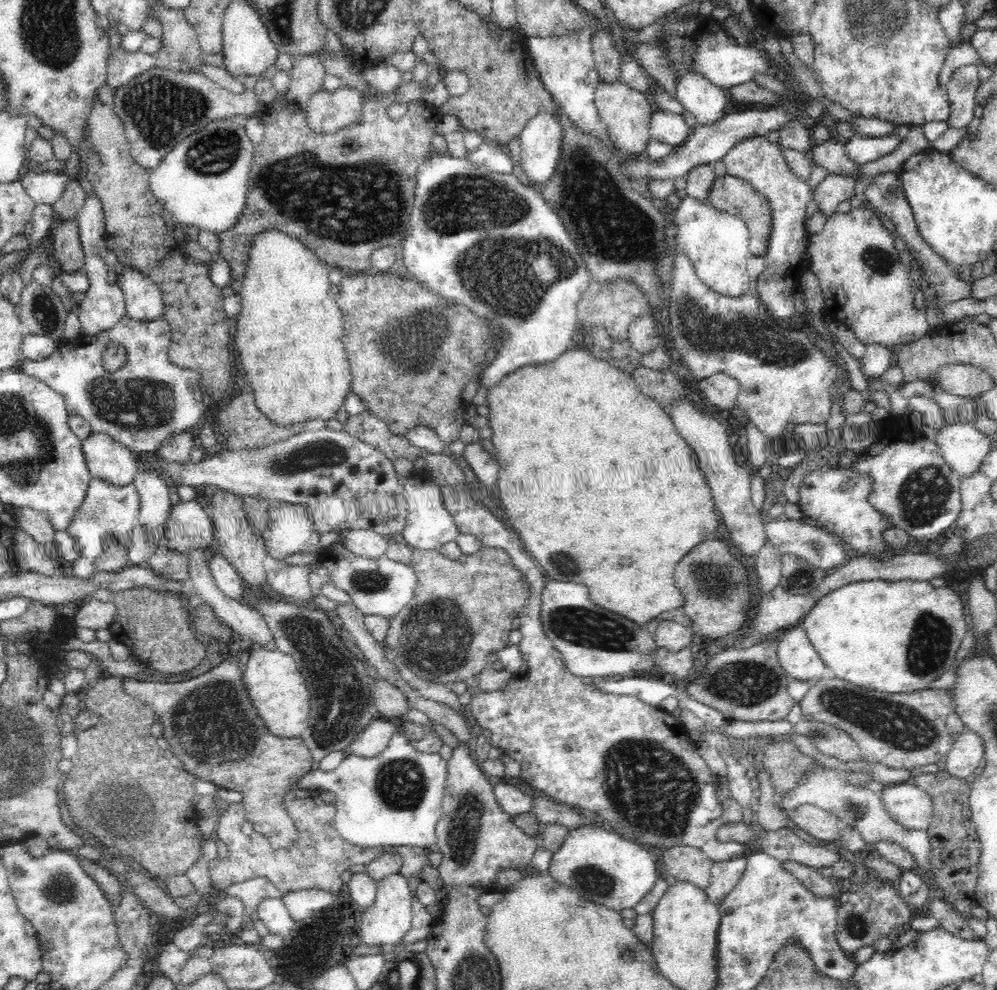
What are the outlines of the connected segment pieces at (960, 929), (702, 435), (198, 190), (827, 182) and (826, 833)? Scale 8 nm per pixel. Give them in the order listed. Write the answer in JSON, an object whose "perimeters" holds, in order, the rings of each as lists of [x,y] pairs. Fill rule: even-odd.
{"perimeters":[[[[932,894],[929,904],[929,915],[934,917],[940,926],[944,927],[947,931],[959,935],[960,938],[980,938],[970,929],[967,916],[955,912],[948,902],[938,899]]],[[[674,399],[668,404],[667,412],[675,430],[696,453],[697,462],[707,478],[716,509],[722,514],[722,524],[730,533],[730,542],[743,556],[754,557],[759,548],[762,548],[762,544],[768,541],[768,535],[764,532],[762,516],[752,503],[750,487],[752,471],[749,466],[744,468],[740,465],[739,452],[728,441],[730,433],[726,432],[726,426],[715,420],[708,410],[696,409],[689,399]]],[[[216,119],[183,138],[160,165],[151,170],[150,190],[160,207],[168,210],[178,223],[196,226],[198,230],[230,230],[241,216],[248,192],[255,145],[245,127],[233,119]]],[[[827,174],[813,192],[812,207],[823,212],[824,216],[830,218],[836,213],[840,202],[849,200],[854,195],[856,179],[852,175]]],[[[802,804],[794,810],[787,811],[787,815],[793,825],[802,828],[816,839],[827,840],[828,842],[839,839],[842,829],[840,820],[835,814],[827,810],[822,810],[822,808],[811,804]]]]}

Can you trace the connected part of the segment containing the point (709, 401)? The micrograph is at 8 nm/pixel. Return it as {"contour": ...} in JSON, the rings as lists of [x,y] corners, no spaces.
{"contour":[[[714,374],[700,381],[704,404],[712,409],[732,410],[737,404],[741,385],[726,374]]]}

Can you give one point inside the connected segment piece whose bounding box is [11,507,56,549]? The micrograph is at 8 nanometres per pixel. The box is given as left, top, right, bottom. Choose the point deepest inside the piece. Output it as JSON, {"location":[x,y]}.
{"location":[35,523]}

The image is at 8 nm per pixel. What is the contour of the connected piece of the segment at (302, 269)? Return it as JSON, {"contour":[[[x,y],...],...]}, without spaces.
{"contour":[[[265,230],[262,233],[258,233],[252,241],[251,249],[247,252],[248,253],[248,262],[247,267],[245,270],[245,273],[242,276],[242,285],[241,285],[241,291],[239,292],[241,294],[241,297],[243,298],[242,308],[241,311],[238,313],[238,326],[233,326],[234,328],[238,328],[238,330],[235,330],[234,334],[234,344],[236,344],[236,348],[238,348],[238,352],[240,352],[240,362],[242,362],[242,368],[244,368],[244,371],[246,371],[246,378],[247,383],[250,383],[252,391],[255,395],[255,402],[258,406],[258,409],[260,409],[260,412],[264,413],[265,417],[269,418],[269,421],[276,424],[277,426],[294,426],[299,425],[304,422],[308,421],[314,421],[314,420],[323,420],[327,422],[328,420],[336,418],[336,411],[338,409],[342,409],[344,407],[344,400],[348,398],[348,394],[351,393],[351,384],[352,384],[352,370],[350,367],[350,364],[348,363],[348,356],[345,349],[345,336],[344,336],[344,330],[343,330],[343,314],[342,311],[339,309],[339,306],[337,305],[337,302],[334,300],[334,297],[332,296],[332,291],[330,291],[331,282],[329,281],[329,274],[331,267],[328,266],[326,263],[322,262],[315,254],[313,250],[310,250],[307,246],[304,246],[304,243],[300,242],[299,240],[296,240],[295,238],[292,238],[290,235],[277,231],[277,230]]]}

